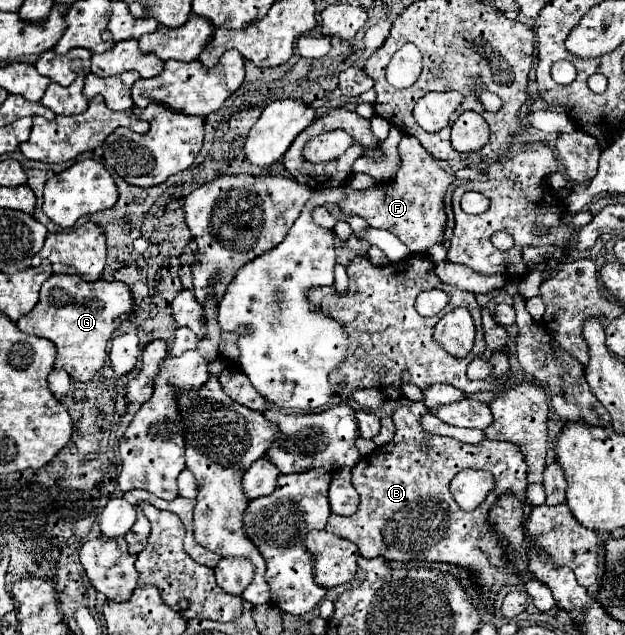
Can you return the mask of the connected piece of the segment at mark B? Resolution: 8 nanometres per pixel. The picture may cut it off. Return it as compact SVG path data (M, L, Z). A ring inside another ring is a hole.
M422 401L404 405L392 413L392 419L396 425L396 439L382 445L380 451L374 451L374 453L362 457L358 461L358 465L352 469L352 485L360 495L358 511L350 517L330 515L326 531L356 543L358 551L364 559L372 559L372 557L384 557L388 561L418 559L418 561L444 561L444 563L468 567L476 575L476 581L480 583L480 587L484 591L486 605L490 605L490 601L494 599L494 595L500 591L502 585L522 583L522 579L518 579L520 577L518 569L514 569L514 565L510 565L510 561L506 561L506 553L504 553L502 545L498 545L498 535L494 535L494 543L492 543L492 531L486 523L486 513L488 513L490 505L496 501L496 497L506 491L512 491L514 495L518 495L518 499L522 499L526 503L526 485L528 483L526 483L524 453L520 451L518 445L508 443L508 441L484 439L478 445L468 445L468 443L460 443L452 437L432 435L432 433L424 431L424 427L420 423L424 413L428 413L428 409ZM422 443L426 443L428 449L422 449L420 447ZM462 469L486 469L494 475L494 489L488 493L486 501L480 507L476 507L474 511L462 511L454 503L454 499L448 491L452 477Z

